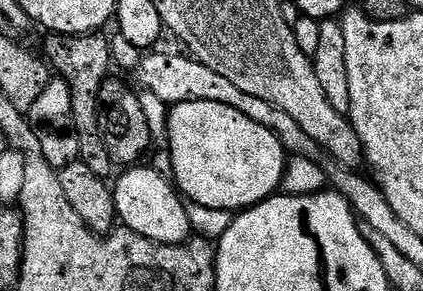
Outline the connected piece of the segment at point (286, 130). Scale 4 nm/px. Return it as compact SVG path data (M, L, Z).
M181 54L148 56L138 67L141 86L156 93L156 96L167 105L184 101L220 101L220 105L228 105L244 113L248 121L256 121L256 125L264 125L264 129L274 131L291 156L315 160L319 158L320 148L316 141L312 141L312 137L308 137L308 133L304 133L304 129L300 129L300 125L292 121L292 117L284 113L284 109L276 109L276 105L268 105L268 101L260 101L260 97L252 97L252 93L242 92L239 87L232 85L232 81L228 81L228 77L220 77L220 73L208 69L208 65L204 65L189 54Z

